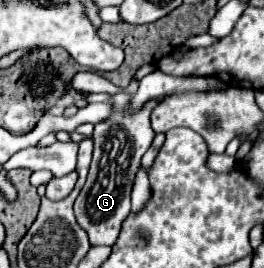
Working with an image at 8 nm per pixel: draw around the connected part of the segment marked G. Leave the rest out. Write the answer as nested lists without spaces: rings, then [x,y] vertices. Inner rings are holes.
[[[120,90],[110,96],[110,102],[114,108],[112,116],[94,126],[94,158],[90,164],[88,180],[74,206],[76,218],[80,226],[88,230],[92,246],[112,246],[120,234],[122,222],[130,214],[132,184],[140,168],[140,160],[154,140],[154,130],[150,128],[150,112],[158,106],[160,98],[154,102],[146,102],[140,110],[130,110],[132,94],[128,90]]]

